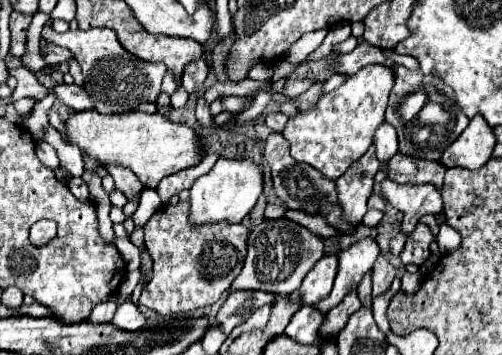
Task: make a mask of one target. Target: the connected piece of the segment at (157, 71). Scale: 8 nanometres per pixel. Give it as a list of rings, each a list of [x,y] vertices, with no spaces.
[[[44,26],[42,38],[46,42],[54,42],[56,46],[64,46],[74,54],[84,74],[84,90],[90,94],[90,98],[94,98],[94,108],[98,112],[102,114],[130,112],[138,108],[138,104],[142,102],[156,102],[166,66],[160,62],[152,64],[134,58],[134,54],[130,54],[120,46],[112,30],[90,28],[90,30],[68,30],[64,34],[58,34],[52,28]]]

